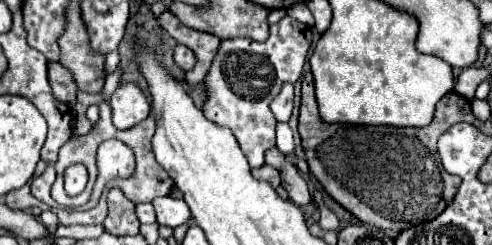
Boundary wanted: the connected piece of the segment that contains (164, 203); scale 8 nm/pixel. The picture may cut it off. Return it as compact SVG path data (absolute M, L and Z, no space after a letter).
M166 195L166 197L154 199L152 205L156 209L156 217L158 217L160 225L178 227L178 225L184 225L192 219L192 213L182 199L174 199L174 197Z

